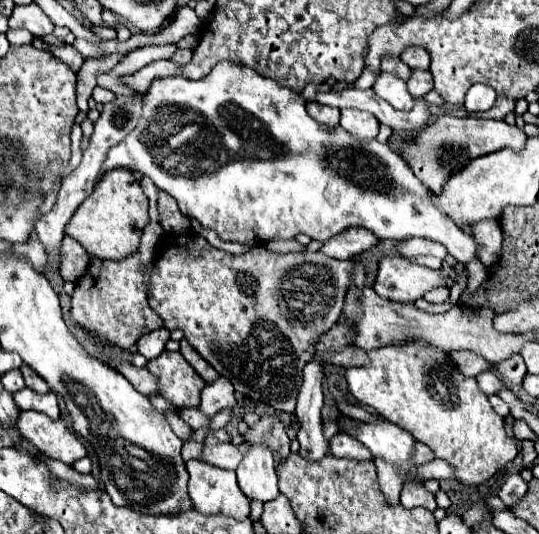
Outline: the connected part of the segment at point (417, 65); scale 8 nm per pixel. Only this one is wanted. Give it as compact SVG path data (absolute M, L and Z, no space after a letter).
M407 47L401 53L401 61L411 69L429 69L429 53L423 47Z

